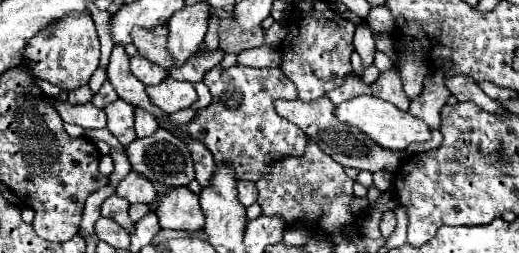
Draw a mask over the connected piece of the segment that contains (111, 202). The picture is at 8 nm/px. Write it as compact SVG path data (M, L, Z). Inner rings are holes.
M111 195L103 201L101 205L101 215L103 217L111 217L115 219L117 223L123 223L123 227L127 227L127 231L133 231L133 223L127 215L127 209L129 209L129 201L119 197L119 195Z

